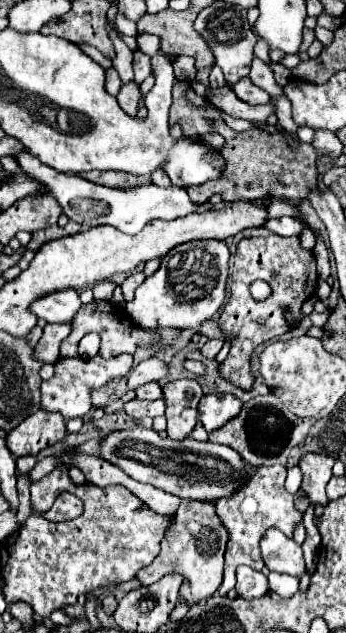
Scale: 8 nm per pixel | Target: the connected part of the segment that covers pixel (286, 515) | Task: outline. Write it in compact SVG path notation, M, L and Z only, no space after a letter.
M256 466L246 482L236 488L226 498L214 500L216 514L222 520L224 528L228 530L228 546L224 552L224 582L218 588L220 596L226 596L228 590L234 588L236 582L236 568L240 564L250 564L254 570L262 570L262 556L260 556L260 540L268 528L278 528L286 536L292 536L294 526L302 520L302 514L294 508L292 494L284 488L286 468L284 466Z

